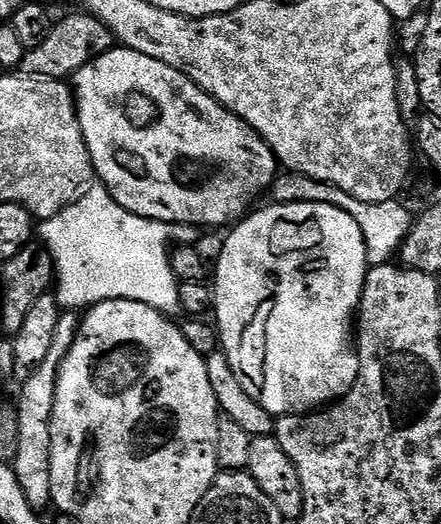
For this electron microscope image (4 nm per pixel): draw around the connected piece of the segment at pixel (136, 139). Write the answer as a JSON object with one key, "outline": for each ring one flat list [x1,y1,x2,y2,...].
{"outline":[[116,48,105,52,100,58,95,58,85,64,73,75,73,93,75,96,75,111,79,114,81,132,85,136,85,144,89,148,94,177,107,191,129,212,142,218,152,218,158,222,173,222,176,226,227,226,238,223,256,205,259,197,266,195,277,175,275,154,267,147,263,137,257,133,245,120,241,120,231,110,227,110,213,96,209,96,189,76,185,76,177,68,169,64,161,64,161,60,153,60,153,56,145,56,139,50]]}

